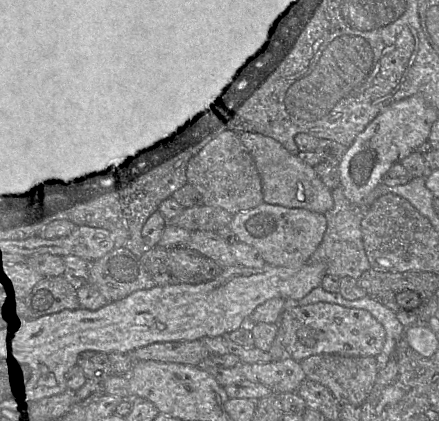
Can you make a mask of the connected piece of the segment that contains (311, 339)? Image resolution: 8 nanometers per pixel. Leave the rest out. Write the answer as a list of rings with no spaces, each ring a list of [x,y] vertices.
[[[328,302],[285,309],[277,325],[282,329],[286,356],[297,362],[320,354],[376,357],[382,351],[386,338],[384,327],[367,310]]]

